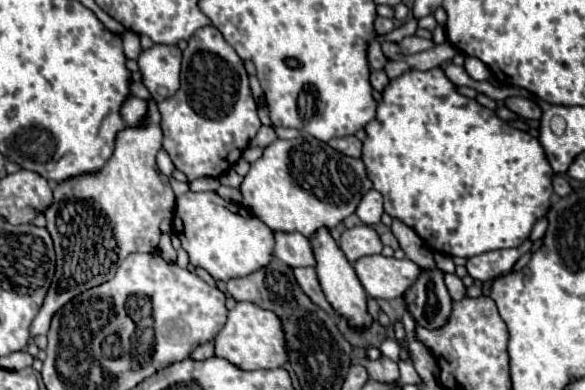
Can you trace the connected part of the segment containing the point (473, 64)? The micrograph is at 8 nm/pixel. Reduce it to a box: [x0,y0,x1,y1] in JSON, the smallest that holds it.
[464,56,490,80]

